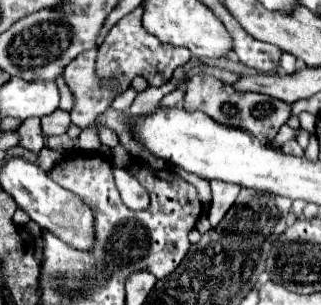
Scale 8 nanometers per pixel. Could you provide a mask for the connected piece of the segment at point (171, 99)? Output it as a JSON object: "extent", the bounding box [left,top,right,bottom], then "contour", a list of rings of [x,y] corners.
{"extent":[160,87,184,107],"contour":[[[180,87],[180,89],[176,89],[176,91],[172,91],[172,93],[168,93],[164,99],[162,99],[162,103],[160,103],[160,107],[174,107],[174,105],[182,105],[182,101],[184,101],[184,87]]]}

